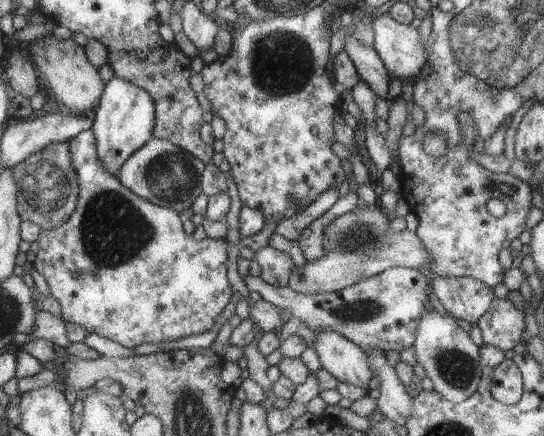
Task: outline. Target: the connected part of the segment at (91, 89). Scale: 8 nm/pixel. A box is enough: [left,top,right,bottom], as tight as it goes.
[24,35,106,116]

